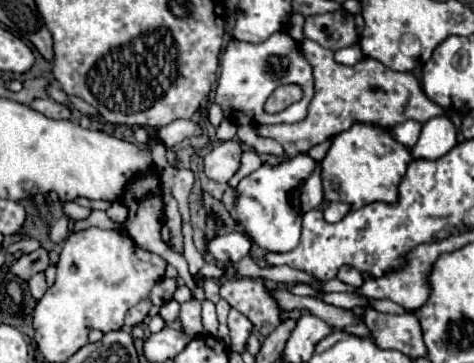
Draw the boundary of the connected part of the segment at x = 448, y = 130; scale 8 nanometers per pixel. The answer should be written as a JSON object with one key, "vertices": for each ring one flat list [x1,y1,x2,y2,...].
{"vertices":[[442,114,436,118,430,118,422,126,422,134,412,148,412,158,426,158,426,160,436,160,444,156,448,150,456,146,456,128,452,120]]}

